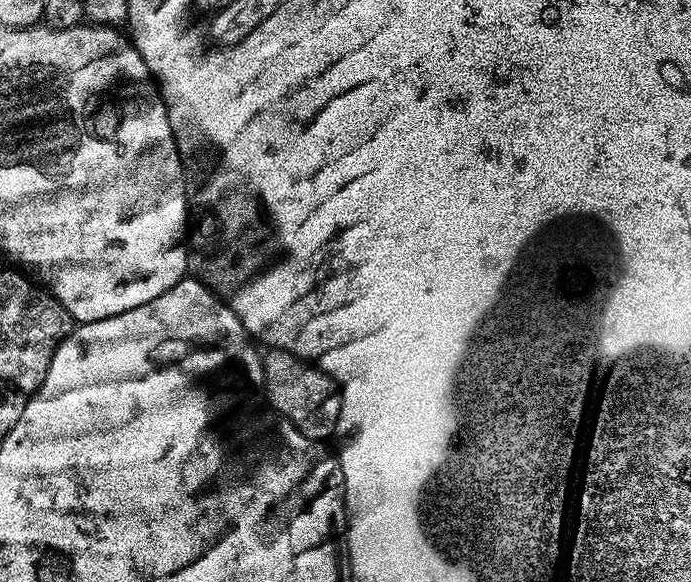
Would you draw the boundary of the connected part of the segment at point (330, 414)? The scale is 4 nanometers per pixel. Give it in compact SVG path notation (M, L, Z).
M268 348L263 353L262 363L264 366L262 392L271 411L277 417L284 416L280 418L293 424L306 438L327 441L327 436L331 437L336 431L340 413L340 390L336 387L336 381L315 364L281 348Z

